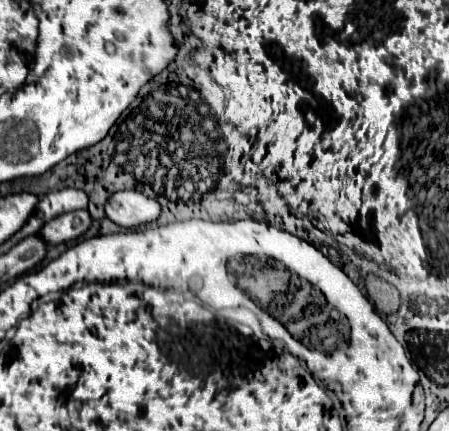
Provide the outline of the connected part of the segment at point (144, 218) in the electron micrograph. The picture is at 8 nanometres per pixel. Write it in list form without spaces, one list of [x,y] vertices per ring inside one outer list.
[[[121,190],[115,192],[107,206],[107,216],[125,228],[135,228],[135,226],[143,226],[149,224],[153,220],[159,218],[161,208],[157,200],[151,200],[151,196],[145,196],[137,190]]]

